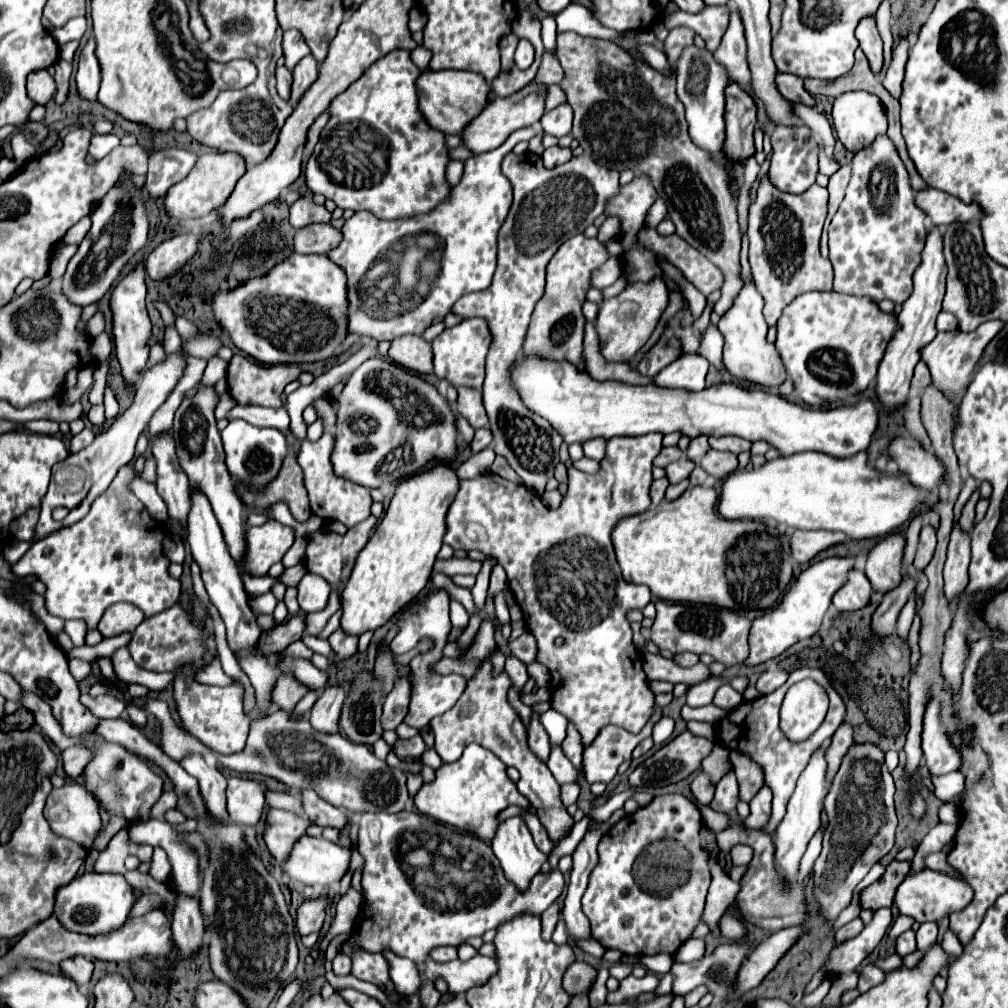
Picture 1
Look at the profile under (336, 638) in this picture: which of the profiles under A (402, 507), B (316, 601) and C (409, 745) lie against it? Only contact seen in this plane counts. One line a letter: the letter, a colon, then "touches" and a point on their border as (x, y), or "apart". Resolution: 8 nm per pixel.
A: touches (349, 633)
B: apart
C: apart

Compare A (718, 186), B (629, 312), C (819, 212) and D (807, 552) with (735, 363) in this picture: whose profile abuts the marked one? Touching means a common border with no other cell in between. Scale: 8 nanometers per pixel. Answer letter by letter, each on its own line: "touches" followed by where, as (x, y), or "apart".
A: touches (733, 299)
B: apart
C: touches (763, 303)
D: apart

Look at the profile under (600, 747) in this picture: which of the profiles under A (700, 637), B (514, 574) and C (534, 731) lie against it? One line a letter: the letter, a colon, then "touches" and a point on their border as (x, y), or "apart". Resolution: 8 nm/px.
A: apart
B: touches (607, 725)
C: apart

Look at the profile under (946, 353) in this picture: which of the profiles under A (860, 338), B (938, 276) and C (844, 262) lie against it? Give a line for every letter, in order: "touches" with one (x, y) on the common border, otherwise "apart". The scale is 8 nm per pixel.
A: apart
B: touches (925, 344)
C: apart

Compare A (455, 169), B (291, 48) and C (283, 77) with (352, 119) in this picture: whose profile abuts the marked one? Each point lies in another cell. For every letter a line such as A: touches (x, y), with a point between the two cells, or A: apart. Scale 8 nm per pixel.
A: touches (446, 174)
B: apart
C: apart

